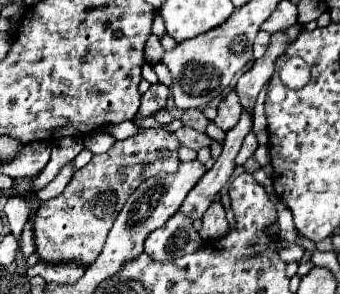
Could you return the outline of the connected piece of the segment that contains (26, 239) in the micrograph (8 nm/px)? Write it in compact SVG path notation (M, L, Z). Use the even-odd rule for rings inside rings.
M27 222L25 230L21 234L21 252L25 258L29 258L35 252L35 234L33 234L33 224Z

